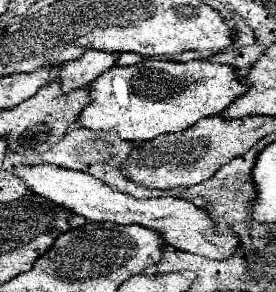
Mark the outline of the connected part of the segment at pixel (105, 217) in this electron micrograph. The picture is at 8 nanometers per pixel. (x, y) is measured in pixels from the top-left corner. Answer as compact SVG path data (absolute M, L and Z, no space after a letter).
M43 164L43 166L29 166L29 168L17 168L17 176L29 184L29 188L43 196L49 198L67 210L71 210L77 216L85 216L89 222L113 222L113 224L139 224L143 228L149 228L157 232L165 244L185 250L191 254L207 256L213 260L225 260L227 256L235 254L237 248L237 238L233 232L219 234L215 230L215 224L207 216L205 210L197 208L189 200L179 200L179 198L151 198L151 200L137 200L129 194L121 194L111 190L107 184L101 180L77 172L77 170L67 170L59 168L53 164Z

